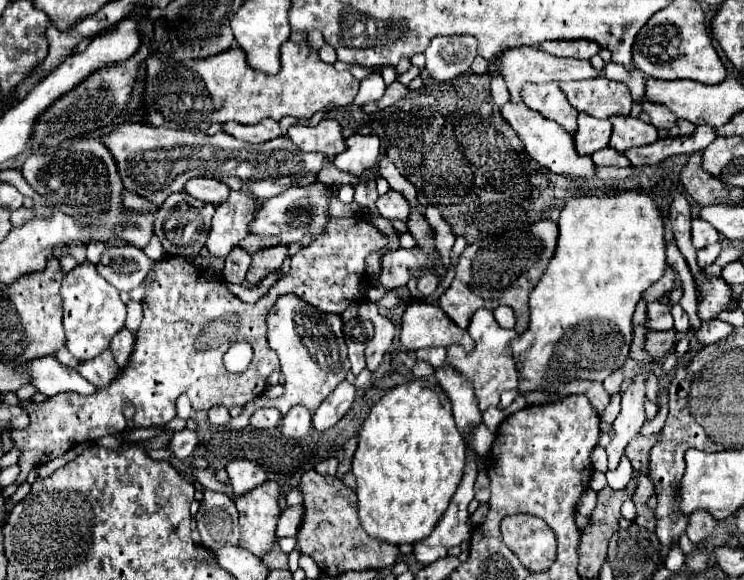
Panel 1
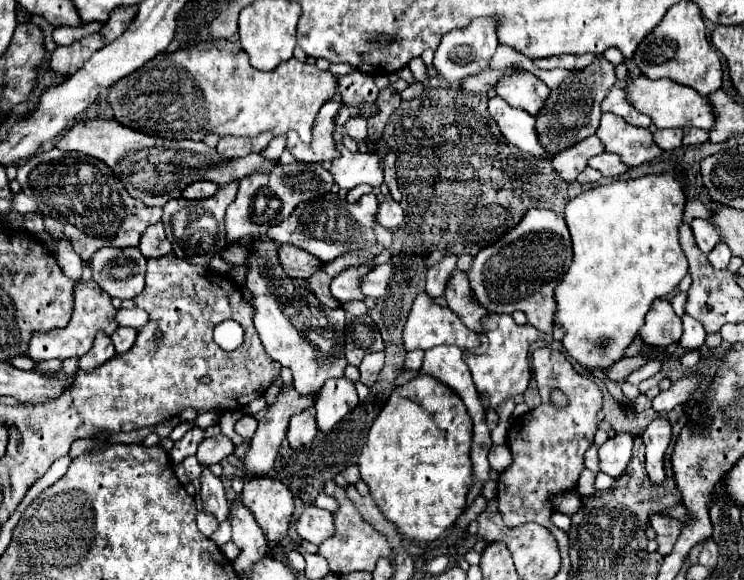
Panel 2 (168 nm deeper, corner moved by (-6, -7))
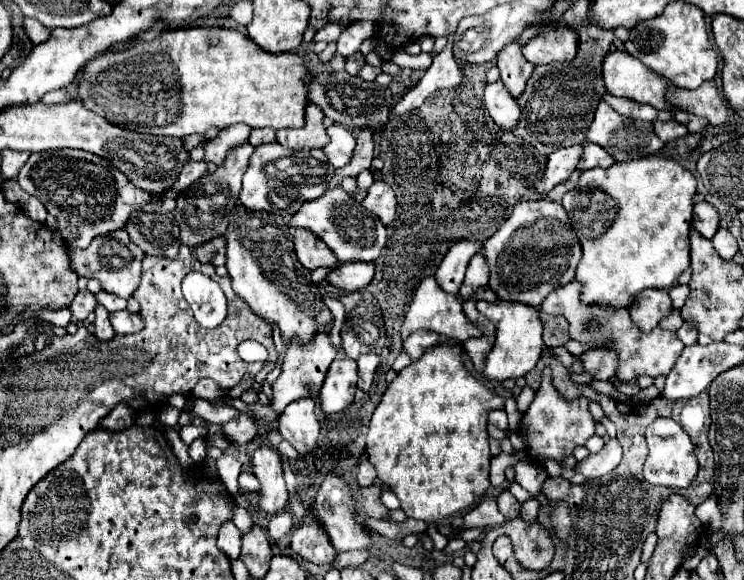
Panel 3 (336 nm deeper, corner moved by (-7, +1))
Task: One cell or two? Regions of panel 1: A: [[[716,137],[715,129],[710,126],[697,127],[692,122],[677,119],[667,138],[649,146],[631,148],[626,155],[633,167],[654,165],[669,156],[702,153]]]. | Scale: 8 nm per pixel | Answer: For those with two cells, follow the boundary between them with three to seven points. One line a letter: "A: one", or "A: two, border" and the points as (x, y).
A: two, border (696, 126), (691, 133), (680, 136), (669, 135)

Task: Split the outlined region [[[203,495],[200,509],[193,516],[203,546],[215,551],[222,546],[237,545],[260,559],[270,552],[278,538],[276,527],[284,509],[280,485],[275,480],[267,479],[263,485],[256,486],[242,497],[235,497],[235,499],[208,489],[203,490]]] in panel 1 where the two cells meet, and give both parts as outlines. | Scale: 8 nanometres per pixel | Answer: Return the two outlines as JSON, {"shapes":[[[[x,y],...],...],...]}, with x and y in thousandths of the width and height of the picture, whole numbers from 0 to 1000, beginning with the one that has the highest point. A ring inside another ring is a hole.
{"shapes":[[[[359,826],[353,836],[344,838],[325,857],[316,857],[315,869],[321,883],[323,921],[319,941],[352,964],[363,952],[374,928],[371,909],[382,878],[376,836],[370,828]]],[[[273,845],[269,878],[259,893],[270,921],[273,941],[286,950],[298,941],[317,941],[321,934],[321,883],[315,860],[297,848]]]]}

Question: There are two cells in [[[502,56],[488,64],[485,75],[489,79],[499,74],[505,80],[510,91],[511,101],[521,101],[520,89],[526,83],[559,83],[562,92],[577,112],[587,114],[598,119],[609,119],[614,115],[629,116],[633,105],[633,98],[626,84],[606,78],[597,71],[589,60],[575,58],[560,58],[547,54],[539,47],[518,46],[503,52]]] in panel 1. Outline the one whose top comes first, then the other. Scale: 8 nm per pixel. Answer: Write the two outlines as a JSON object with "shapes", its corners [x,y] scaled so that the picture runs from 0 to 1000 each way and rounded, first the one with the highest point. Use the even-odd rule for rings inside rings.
{"shapes":[[[[696,79],[676,90],[675,97],[667,100],[664,107],[656,110],[652,129],[657,136],[671,128],[679,138],[681,152],[685,157],[687,174],[700,174],[699,153],[707,143],[735,143],[758,140],[792,140],[801,133],[810,131],[809,124],[802,122],[792,103],[776,103],[773,100],[753,100],[735,93],[724,81]]],[[[810,129],[798,138],[758,140],[751,147],[766,181],[778,195],[804,205],[847,198],[851,169],[841,145]]]]}

